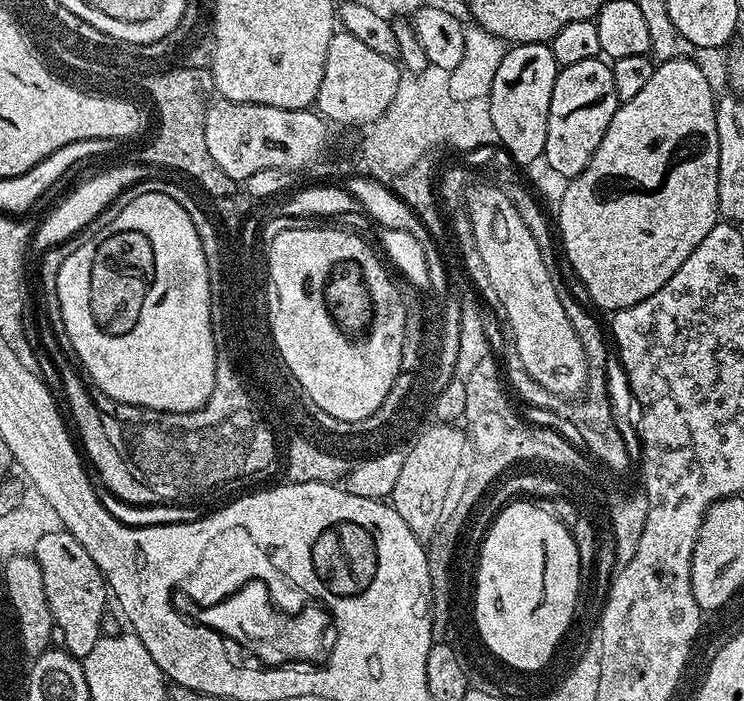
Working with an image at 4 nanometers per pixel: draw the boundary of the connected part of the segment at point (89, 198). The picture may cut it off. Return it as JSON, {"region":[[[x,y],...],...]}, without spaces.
{"region":[[[140,162],[134,164],[114,164],[102,172],[82,183],[80,183],[42,222],[33,233],[32,246],[37,253],[43,253],[52,247],[56,247],[77,235],[85,228],[102,210],[106,209],[109,204],[121,193],[127,191],[129,187],[146,180],[149,177],[149,167]]]}

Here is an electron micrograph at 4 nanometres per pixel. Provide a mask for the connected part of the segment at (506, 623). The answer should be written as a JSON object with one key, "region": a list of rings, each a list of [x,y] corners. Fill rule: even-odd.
{"region":[[[539,506],[514,507],[498,521],[496,529],[489,535],[488,545],[482,550],[482,571],[480,571],[480,628],[488,635],[488,645],[496,648],[497,654],[503,654],[512,660],[512,664],[534,666],[544,658],[546,650],[557,653],[560,639],[569,635],[576,614],[576,603],[580,594],[580,559],[572,533],[554,514],[546,514]]]}

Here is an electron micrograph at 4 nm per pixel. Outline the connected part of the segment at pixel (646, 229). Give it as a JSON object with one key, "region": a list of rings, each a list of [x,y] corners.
{"region":[[[676,59],[657,63],[654,74],[650,77],[646,87],[635,98],[623,101],[616,109],[614,118],[610,118],[610,126],[606,126],[606,134],[602,134],[602,142],[598,142],[598,150],[594,150],[594,158],[577,176],[569,179],[566,186],[566,194],[562,195],[558,203],[560,213],[554,216],[554,220],[560,223],[560,240],[564,243],[564,256],[568,259],[570,267],[576,271],[582,287],[588,291],[588,296],[600,308],[605,308],[608,314],[621,312],[624,308],[634,306],[646,298],[653,296],[694,254],[698,242],[710,234],[710,230],[721,219],[720,207],[718,206],[718,122],[716,121],[717,97],[712,96],[712,84],[708,76],[695,64],[696,60]]]}

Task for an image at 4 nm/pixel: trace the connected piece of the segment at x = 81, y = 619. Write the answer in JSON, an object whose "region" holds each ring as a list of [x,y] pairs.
{"region":[[[63,530],[52,532],[41,531],[36,537],[34,555],[42,570],[42,582],[46,590],[48,605],[52,611],[52,622],[57,633],[64,635],[63,647],[77,658],[83,658],[87,652],[94,650],[94,642],[98,642],[104,632],[104,619],[110,604],[110,589],[104,582],[104,575],[98,570],[94,558],[86,554],[82,542],[74,538],[74,534]]]}

